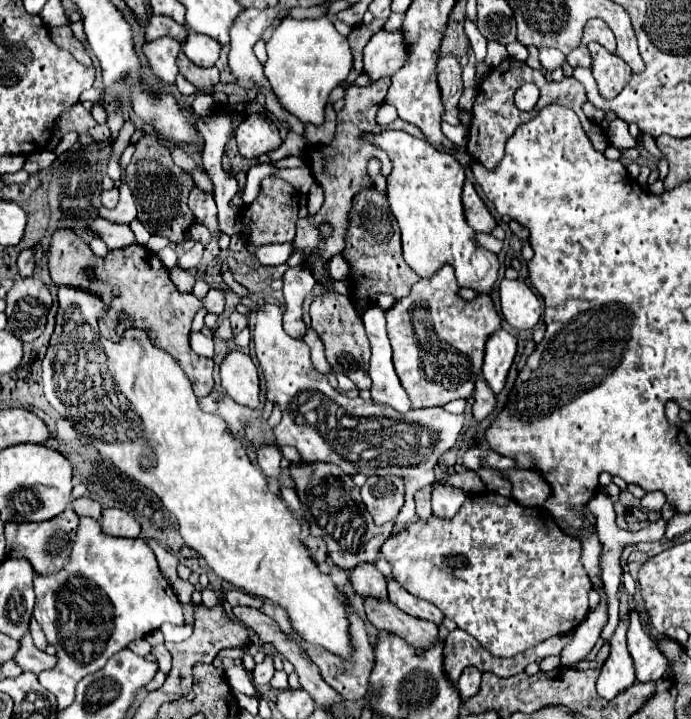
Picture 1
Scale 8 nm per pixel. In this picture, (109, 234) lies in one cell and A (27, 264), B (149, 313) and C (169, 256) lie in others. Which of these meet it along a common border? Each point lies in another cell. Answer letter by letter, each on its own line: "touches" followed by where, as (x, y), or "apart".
A: apart
B: touches (122, 247)
C: apart

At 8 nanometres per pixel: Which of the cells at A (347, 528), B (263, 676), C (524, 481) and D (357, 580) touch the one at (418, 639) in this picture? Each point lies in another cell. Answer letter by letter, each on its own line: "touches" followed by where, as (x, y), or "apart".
A: apart
B: apart
C: apart
D: touches (373, 596)

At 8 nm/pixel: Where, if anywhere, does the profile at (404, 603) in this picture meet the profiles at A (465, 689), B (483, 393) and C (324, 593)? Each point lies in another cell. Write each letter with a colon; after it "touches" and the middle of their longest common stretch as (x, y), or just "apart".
A: apart
B: apart
C: apart

